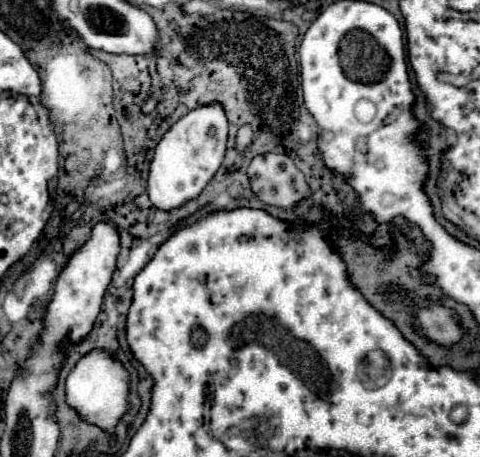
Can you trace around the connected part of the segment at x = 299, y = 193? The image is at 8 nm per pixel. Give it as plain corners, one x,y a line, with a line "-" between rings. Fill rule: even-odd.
258,155
248,167
252,191
268,205
292,209
292,205
308,195
304,175
296,169
288,155

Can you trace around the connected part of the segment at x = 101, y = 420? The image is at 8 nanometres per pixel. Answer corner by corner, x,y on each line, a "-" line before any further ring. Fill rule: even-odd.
94,349
78,361
66,379
66,401
74,407
86,421
96,423
104,431
114,431
118,419
128,409
128,373
118,361
112,359
108,351

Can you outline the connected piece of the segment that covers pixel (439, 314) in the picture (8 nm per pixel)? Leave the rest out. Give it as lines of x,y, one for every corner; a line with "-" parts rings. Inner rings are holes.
444,305
420,309
418,327
428,339
442,343
442,345
452,345
452,343
460,341
460,337
462,337
462,329
454,321
454,313
450,309
446,309

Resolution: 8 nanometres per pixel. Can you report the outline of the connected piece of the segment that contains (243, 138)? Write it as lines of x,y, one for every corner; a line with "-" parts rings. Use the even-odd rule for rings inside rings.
243,125
237,131
236,134
236,148
238,151
244,151
244,149
251,143
253,138
253,130
251,125

